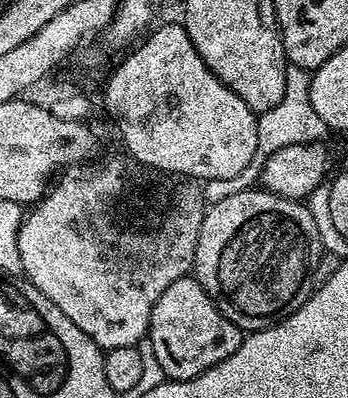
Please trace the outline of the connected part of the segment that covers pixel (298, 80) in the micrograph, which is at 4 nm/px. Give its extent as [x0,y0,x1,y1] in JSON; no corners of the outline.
[202,66,325,204]

